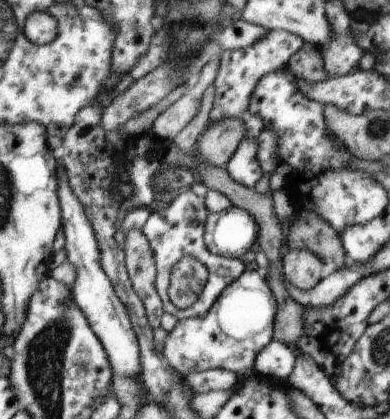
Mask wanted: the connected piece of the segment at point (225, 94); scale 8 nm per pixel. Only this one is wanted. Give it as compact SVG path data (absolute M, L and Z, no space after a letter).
M266 29L266 34L258 38L254 44L239 48L238 50L226 50L218 57L218 72L214 78L214 98L212 108L208 112L208 118L204 126L204 131L208 130L212 124L224 120L224 118L238 118L242 120L248 114L248 98L256 90L256 82L268 74L274 72L276 68L287 64L288 59L300 46L303 40L282 29Z

